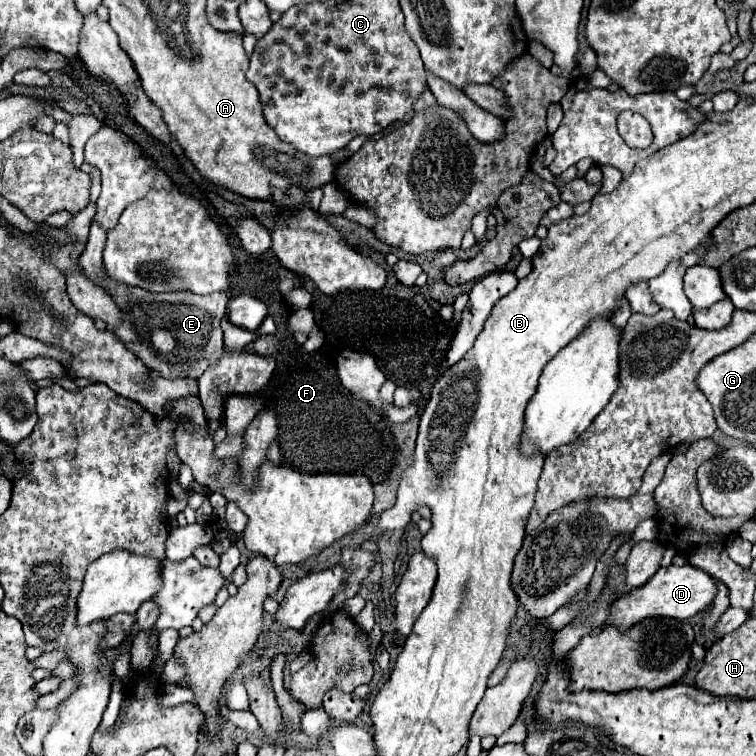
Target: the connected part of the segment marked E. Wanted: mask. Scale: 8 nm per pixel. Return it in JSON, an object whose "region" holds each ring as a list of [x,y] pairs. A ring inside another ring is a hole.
{"region":[[[106,277],[104,287],[116,301],[118,309],[122,311],[122,325],[116,331],[116,337],[136,353],[144,363],[148,359],[148,369],[162,373],[162,377],[194,377],[198,379],[218,357],[222,355],[222,329],[220,319],[226,313],[228,293],[218,291],[206,297],[194,295],[190,291],[176,291],[176,293],[150,293],[140,287],[126,287],[110,281]],[[162,355],[168,365],[162,365]]]}

